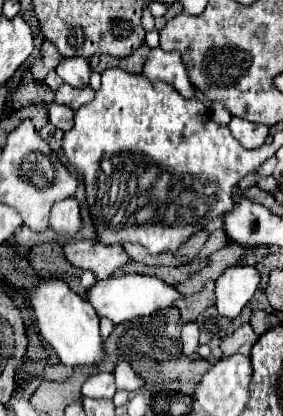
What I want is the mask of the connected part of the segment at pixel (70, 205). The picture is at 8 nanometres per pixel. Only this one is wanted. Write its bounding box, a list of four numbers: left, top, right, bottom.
[50,197,82,241]

